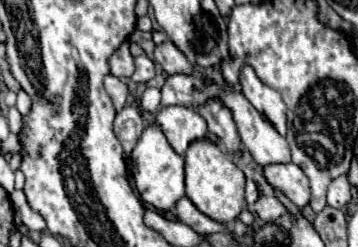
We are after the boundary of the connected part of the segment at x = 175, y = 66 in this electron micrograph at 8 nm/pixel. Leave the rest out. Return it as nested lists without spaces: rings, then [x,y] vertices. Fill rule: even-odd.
[[[170,41],[158,45],[154,51],[154,57],[166,75],[176,75],[176,73],[192,75],[194,73],[192,65],[186,61],[186,57]]]

